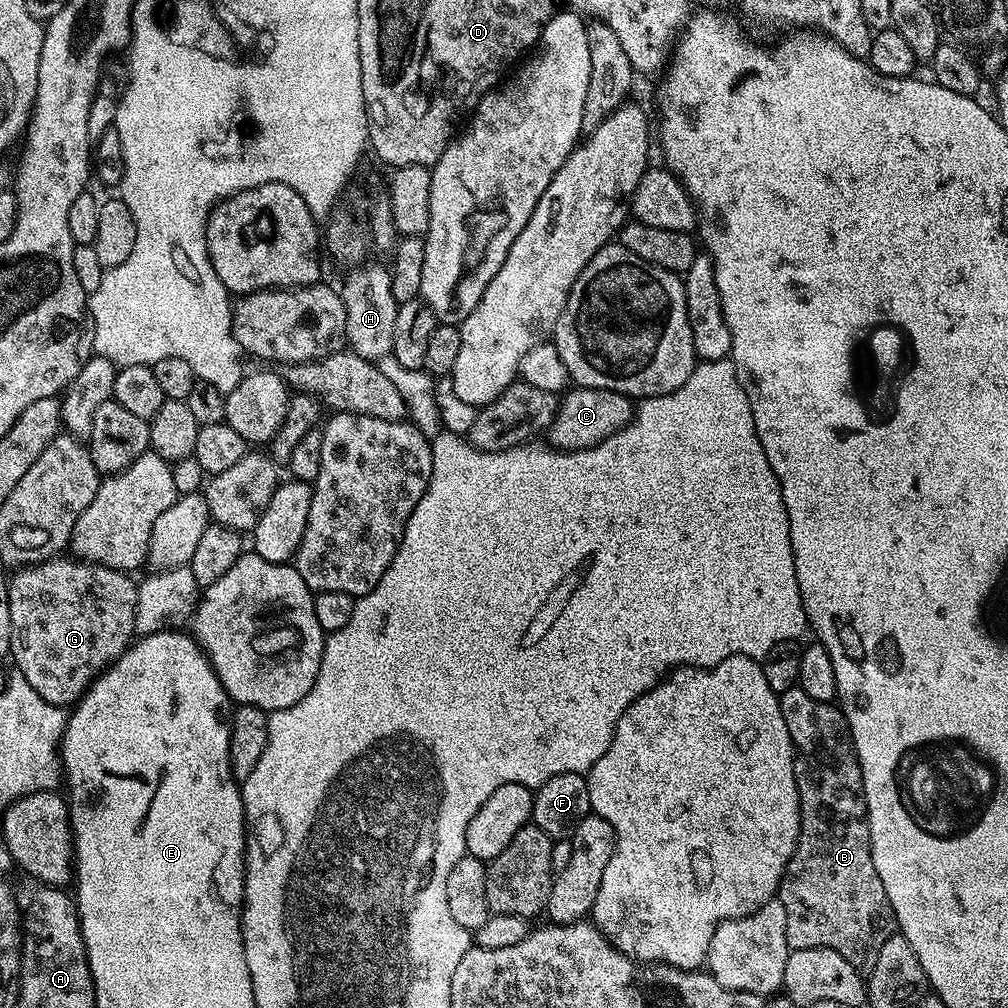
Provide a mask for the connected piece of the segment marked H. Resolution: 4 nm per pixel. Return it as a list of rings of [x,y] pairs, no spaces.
[[[372,263],[353,267],[340,286],[340,293],[346,306],[347,347],[363,360],[378,362],[391,355],[399,304],[393,294],[391,271],[385,265]]]

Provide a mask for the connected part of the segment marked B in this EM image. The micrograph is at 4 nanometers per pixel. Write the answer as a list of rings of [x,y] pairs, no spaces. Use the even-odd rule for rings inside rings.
[[[799,686],[779,693],[779,697],[782,706],[782,718],[786,718],[786,730],[790,730],[790,738],[792,739],[794,778],[796,779],[798,798],[800,799],[798,842],[794,854],[786,866],[784,876],[780,880],[780,891],[778,893],[782,906],[786,906],[786,942],[789,949],[792,950],[797,948],[829,948],[838,954],[842,954],[842,958],[846,958],[846,962],[850,962],[850,966],[854,966],[854,970],[867,974],[874,970],[874,962],[878,962],[878,950],[882,950],[886,938],[894,935],[898,925],[894,910],[890,906],[890,898],[886,898],[886,886],[882,886],[882,878],[878,878],[878,870],[874,870],[870,826],[868,825],[868,807],[864,801],[864,783],[862,782],[860,763],[856,757],[856,747],[852,741],[852,735],[848,729],[844,713],[840,711],[835,703],[818,702],[818,698],[810,698],[810,694],[806,694],[806,690],[802,690]]]

